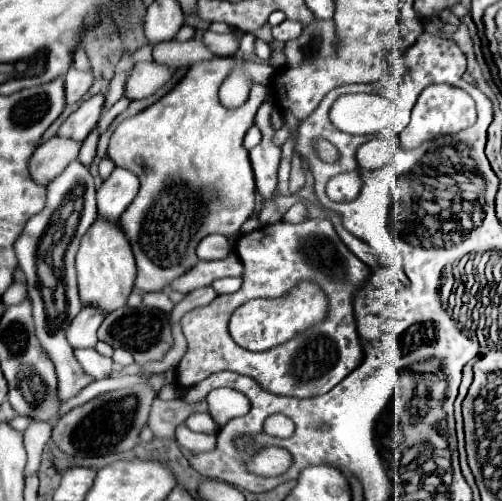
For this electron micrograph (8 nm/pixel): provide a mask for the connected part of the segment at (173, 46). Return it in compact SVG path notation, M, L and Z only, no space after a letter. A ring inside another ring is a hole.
M197 29L195 39L189 41L169 41L169 43L161 43L152 51L155 63L165 63L173 69L181 69L191 64L201 61L201 59L213 59L215 55L203 45L203 33L201 29Z

